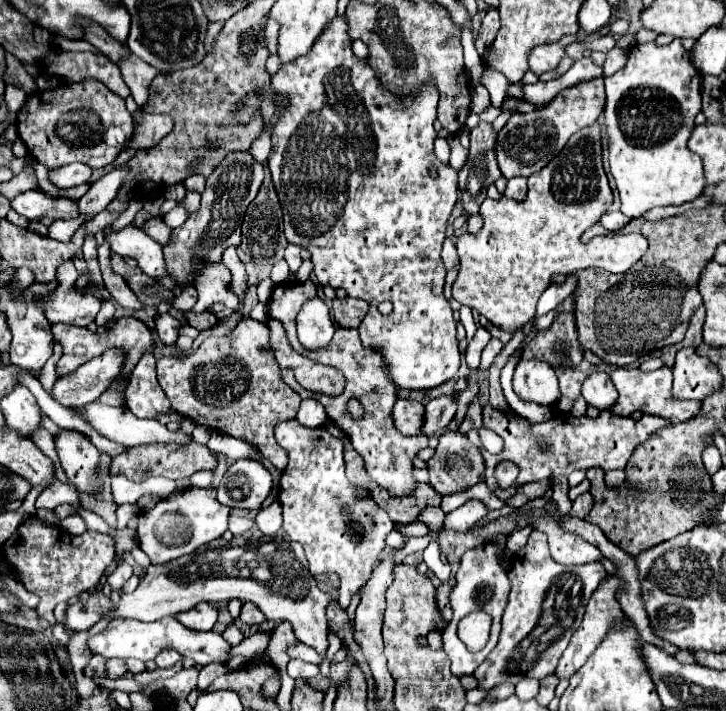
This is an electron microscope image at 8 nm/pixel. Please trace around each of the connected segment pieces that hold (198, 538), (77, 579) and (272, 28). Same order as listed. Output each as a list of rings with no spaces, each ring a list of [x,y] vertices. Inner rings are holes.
[[[188,487],[162,501],[138,517],[138,543],[154,565],[168,563],[170,559],[188,555],[198,547],[218,539],[228,529],[230,507],[216,499],[216,489]]]
[[[26,519],[10,541],[4,543],[4,557],[10,567],[20,573],[20,581],[30,593],[40,597],[36,611],[50,625],[58,623],[53,614],[56,603],[70,601],[82,591],[94,591],[106,567],[114,561],[114,537],[86,531],[84,535],[70,535],[60,527],[44,525],[40,519]]]
[[[269,19],[264,28],[264,35],[266,39],[266,47],[268,48],[270,54],[277,53],[278,46],[278,34],[280,30],[280,25],[273,19]]]

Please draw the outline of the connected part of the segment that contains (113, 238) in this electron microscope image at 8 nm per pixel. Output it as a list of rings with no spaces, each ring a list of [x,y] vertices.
[[[128,225],[126,229],[116,231],[116,233],[106,229],[106,237],[110,239],[114,253],[136,259],[138,267],[146,275],[156,277],[156,279],[168,275],[162,245],[156,243],[154,239],[150,239],[150,235],[146,235],[142,229],[136,229],[132,225]]]

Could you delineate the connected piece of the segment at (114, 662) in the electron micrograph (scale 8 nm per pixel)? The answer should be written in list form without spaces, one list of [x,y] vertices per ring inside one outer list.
[[[108,659],[106,661],[108,679],[122,679],[126,675],[126,665],[122,659]]]

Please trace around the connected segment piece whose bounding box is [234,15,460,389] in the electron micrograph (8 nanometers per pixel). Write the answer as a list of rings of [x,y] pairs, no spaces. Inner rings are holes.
[[[336,15],[320,33],[320,37],[316,39],[316,43],[312,45],[312,49],[282,65],[282,69],[278,73],[272,75],[268,85],[256,87],[250,93],[244,95],[240,109],[234,113],[234,119],[238,125],[248,125],[254,117],[254,113],[260,113],[264,125],[270,125],[270,139],[272,139],[272,151],[268,157],[268,167],[272,173],[272,183],[274,189],[278,193],[282,211],[284,211],[284,235],[288,239],[288,243],[300,245],[302,249],[310,251],[312,263],[314,263],[314,273],[320,281],[320,285],[330,285],[332,289],[342,287],[346,289],[346,293],[350,297],[358,297],[364,299],[370,305],[368,315],[364,317],[364,321],[360,323],[358,331],[360,331],[360,339],[366,345],[374,345],[382,351],[386,365],[388,365],[388,373],[392,377],[392,381],[400,387],[400,389],[432,389],[438,387],[446,381],[450,381],[458,367],[460,367],[460,349],[458,349],[458,337],[456,337],[456,321],[452,315],[452,307],[444,297],[444,279],[446,279],[446,267],[442,263],[440,251],[442,251],[442,241],[446,237],[446,223],[448,217],[452,213],[452,207],[456,203],[456,191],[458,191],[458,173],[448,165],[438,161],[438,157],[434,155],[434,139],[436,139],[436,131],[434,131],[434,121],[436,121],[436,105],[438,105],[438,87],[434,81],[422,83],[416,89],[404,93],[400,89],[390,89],[386,87],[376,71],[368,65],[366,59],[358,59],[352,53],[352,39],[348,35],[348,21],[346,15]],[[272,91],[286,91],[290,97],[290,107],[286,109],[284,115],[280,115],[278,119],[272,119],[276,107],[272,103]],[[436,167],[438,169],[438,177],[432,179],[428,175],[428,169]],[[382,301],[390,301],[394,305],[394,311],[390,315],[382,315],[378,311],[378,303]]]

